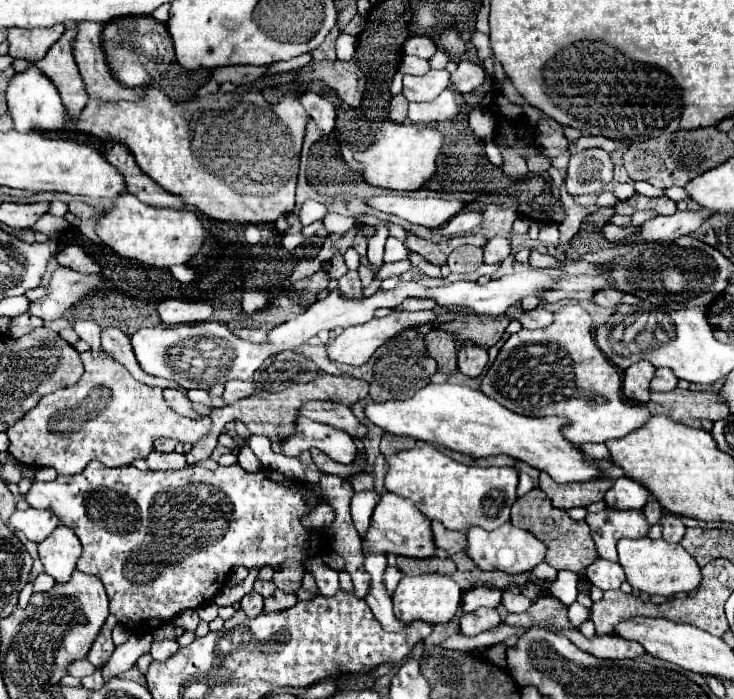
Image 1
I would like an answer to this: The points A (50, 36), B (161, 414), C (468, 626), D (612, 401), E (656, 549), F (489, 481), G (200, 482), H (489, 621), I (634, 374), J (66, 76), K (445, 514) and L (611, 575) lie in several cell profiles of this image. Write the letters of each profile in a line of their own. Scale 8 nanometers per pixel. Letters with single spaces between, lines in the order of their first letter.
A
B
C H
D
E
F K
G
I
J
L

